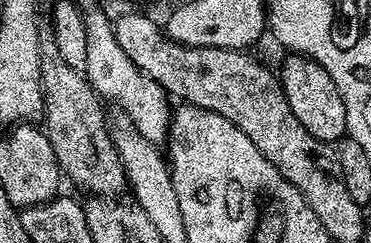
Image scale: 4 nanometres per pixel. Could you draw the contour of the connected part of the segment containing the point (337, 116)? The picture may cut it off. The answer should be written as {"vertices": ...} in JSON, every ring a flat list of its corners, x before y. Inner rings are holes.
{"vertices":[[290,53,289,59,279,69,281,91,287,96,287,104,291,104,291,112,295,112,295,120,311,132,319,140,336,144,347,134,347,108,343,104,343,96,339,96,339,88,335,88,335,80,316,62,304,54]]}

